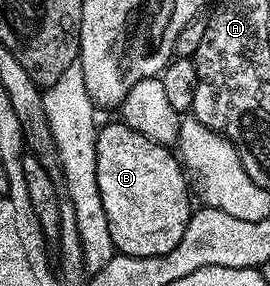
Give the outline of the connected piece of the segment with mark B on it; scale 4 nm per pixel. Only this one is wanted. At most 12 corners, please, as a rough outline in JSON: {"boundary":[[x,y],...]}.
{"boundary":[[101,128],[117,253],[178,247],[194,204],[169,146]]}

